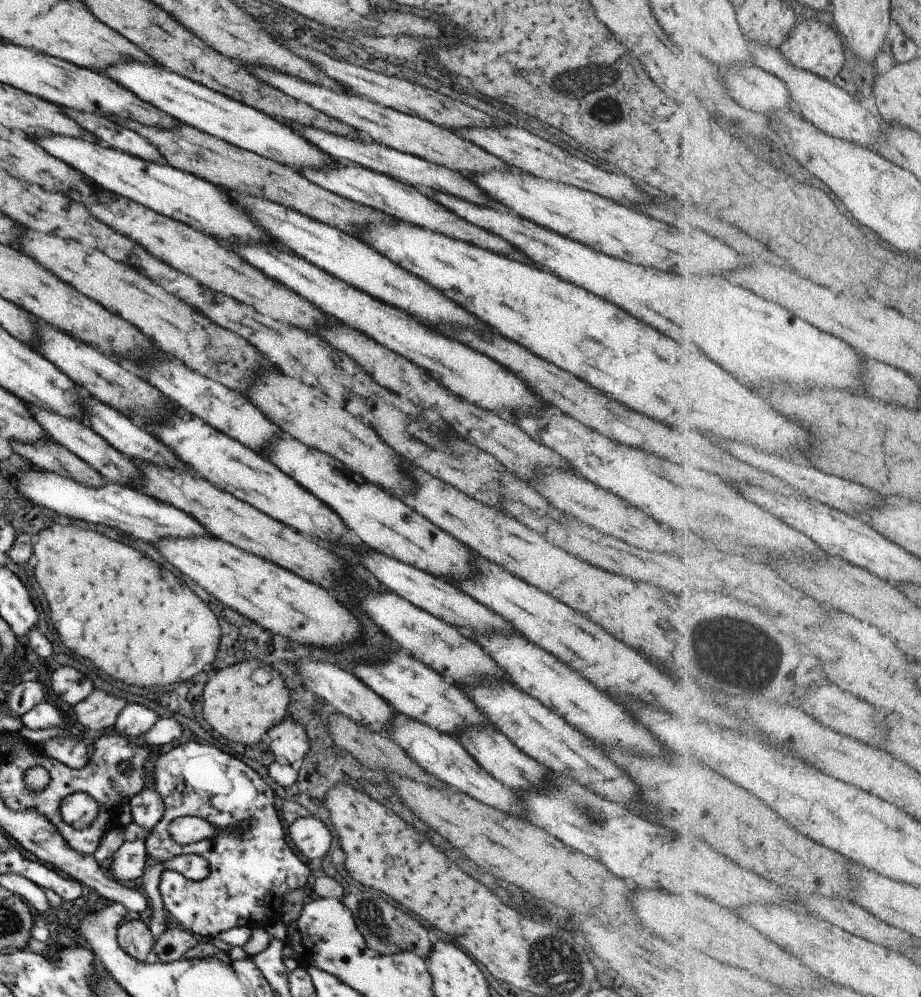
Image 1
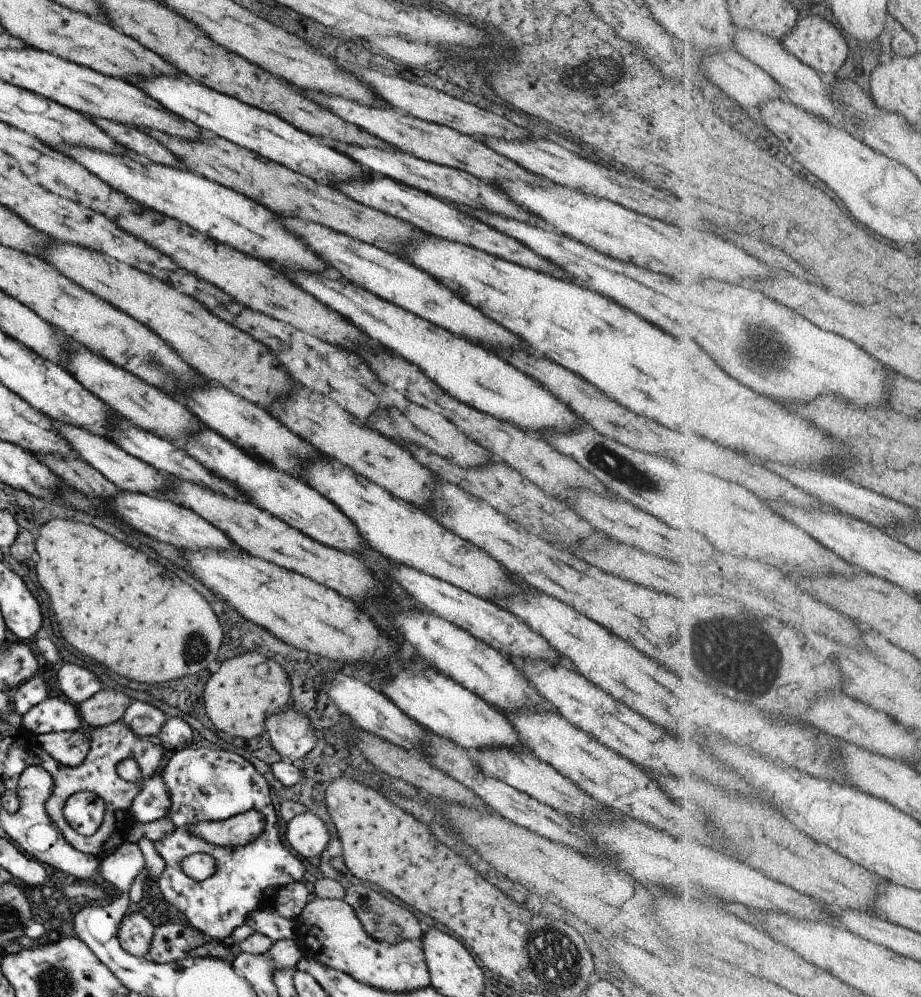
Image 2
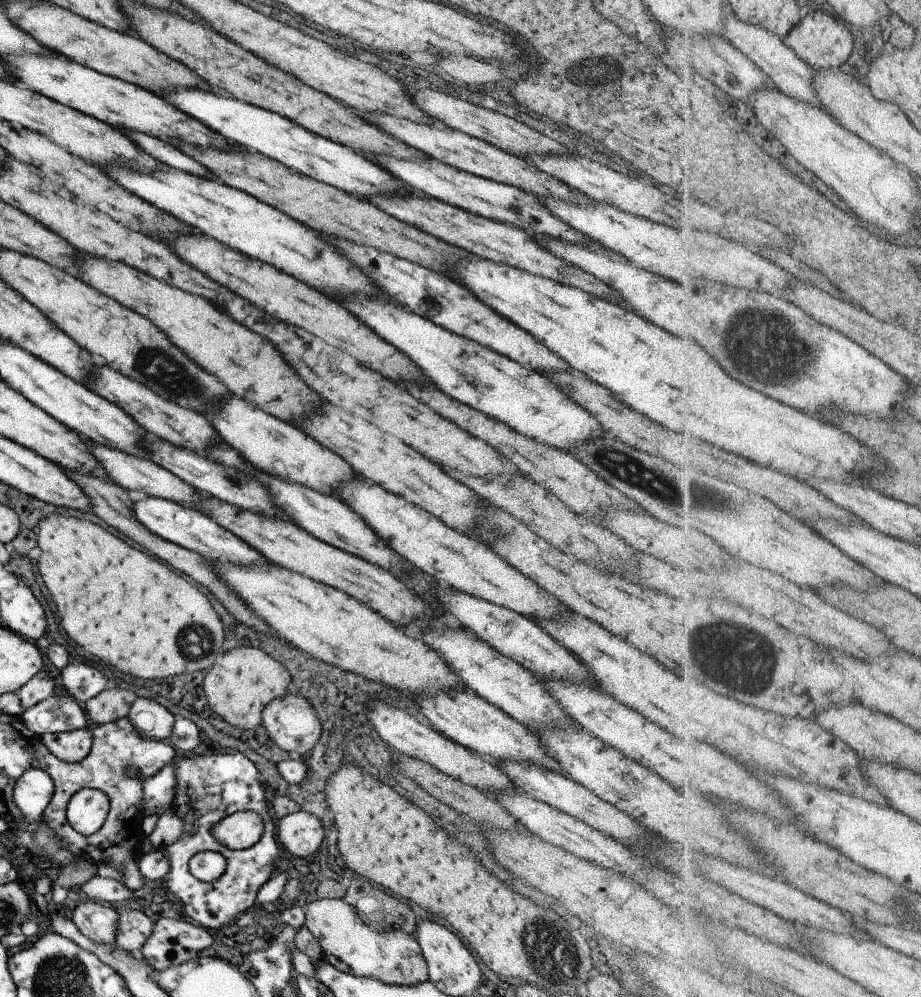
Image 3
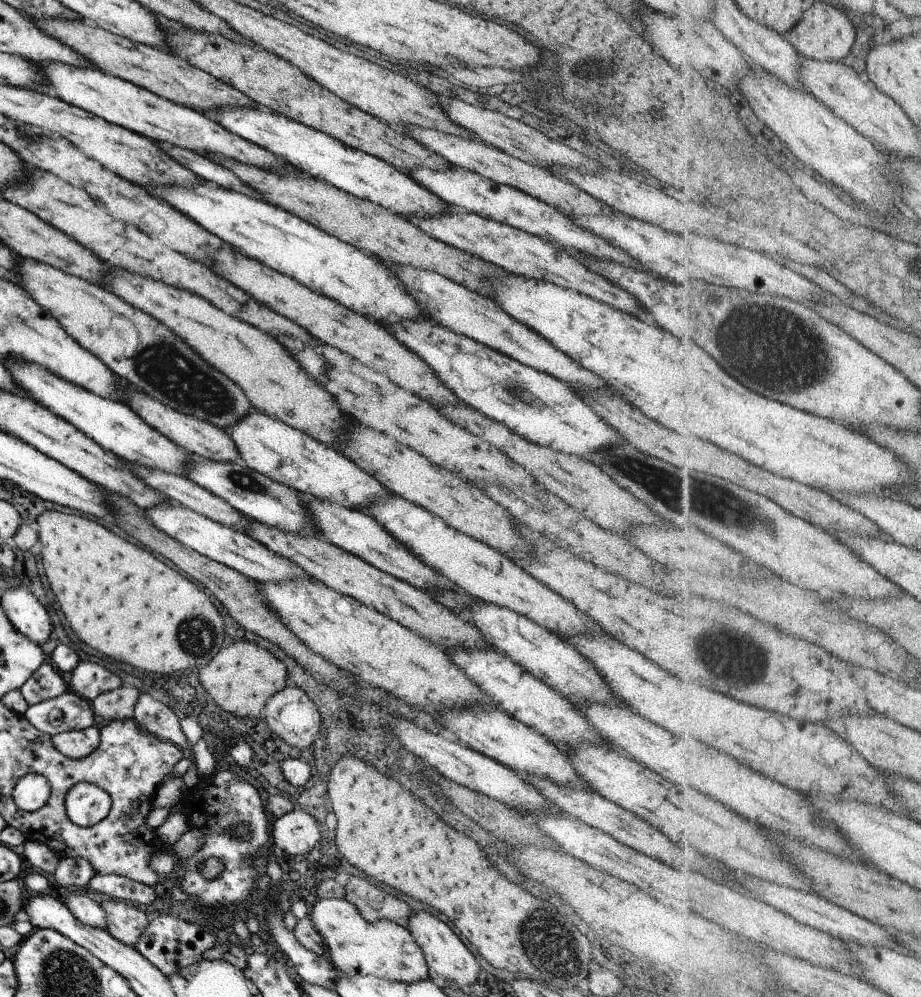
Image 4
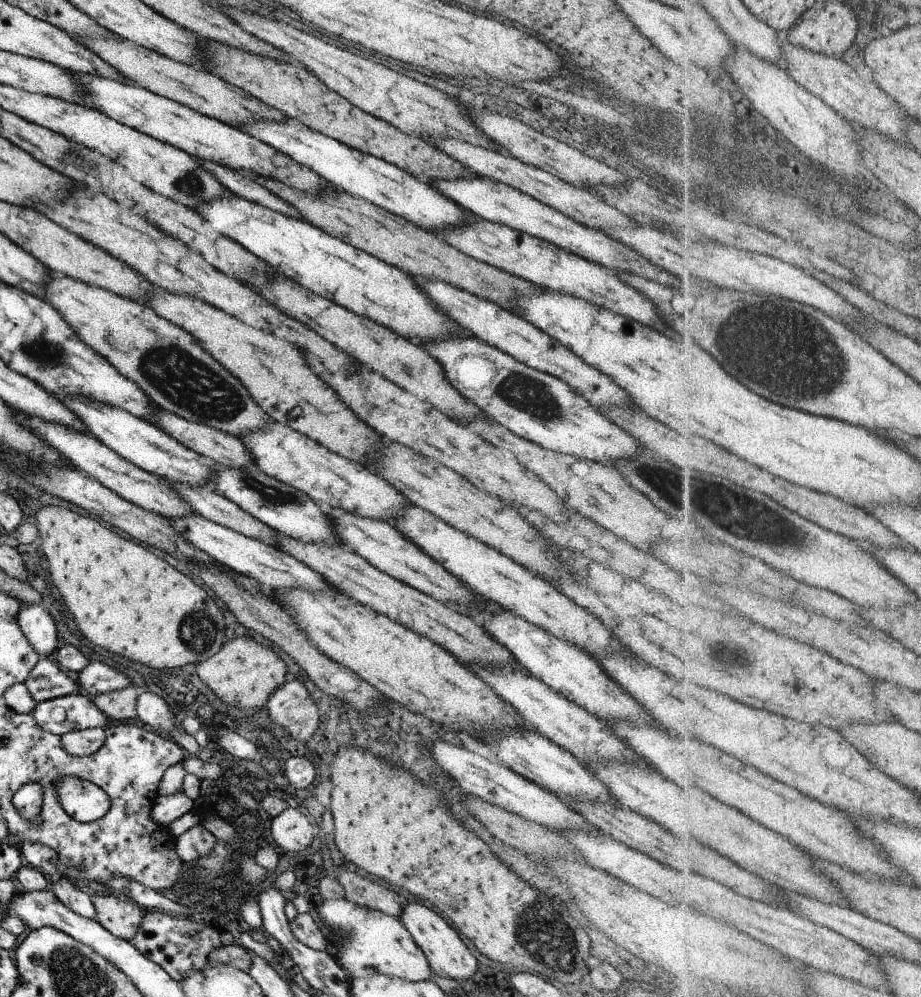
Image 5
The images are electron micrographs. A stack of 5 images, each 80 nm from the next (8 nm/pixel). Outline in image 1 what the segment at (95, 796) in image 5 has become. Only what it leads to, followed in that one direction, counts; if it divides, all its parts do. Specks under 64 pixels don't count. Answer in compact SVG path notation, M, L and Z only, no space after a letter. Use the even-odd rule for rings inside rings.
M84 792L71 793L61 800L60 816L74 829L87 828L98 813L98 804Z

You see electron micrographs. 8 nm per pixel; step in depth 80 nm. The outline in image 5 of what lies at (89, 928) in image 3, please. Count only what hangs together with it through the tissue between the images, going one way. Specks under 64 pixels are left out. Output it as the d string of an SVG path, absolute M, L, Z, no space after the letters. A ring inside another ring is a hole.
M60 875L54 883L50 883L49 889L65 908L72 910L79 916L96 920L95 909L91 904L90 896L77 889L73 881L64 875Z

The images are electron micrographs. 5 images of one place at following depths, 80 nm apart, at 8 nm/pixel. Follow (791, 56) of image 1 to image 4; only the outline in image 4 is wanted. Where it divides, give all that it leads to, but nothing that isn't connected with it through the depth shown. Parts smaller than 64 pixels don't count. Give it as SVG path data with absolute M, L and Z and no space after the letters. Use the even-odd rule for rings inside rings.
M823 1L805 10L803 18L783 35L797 48L799 54L824 61L840 61L847 58L855 44L855 26L847 16L847 12L844 12L839 5L832 6Z

